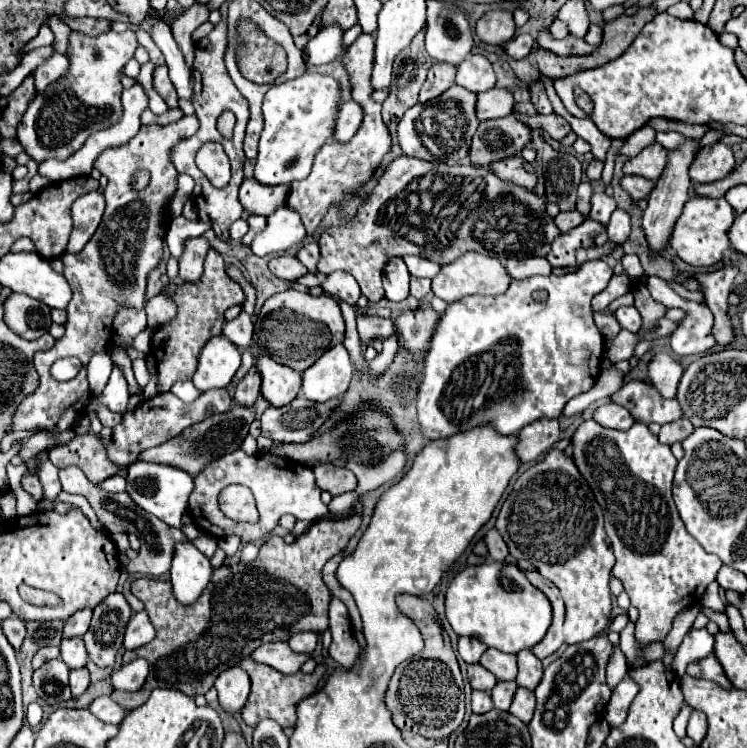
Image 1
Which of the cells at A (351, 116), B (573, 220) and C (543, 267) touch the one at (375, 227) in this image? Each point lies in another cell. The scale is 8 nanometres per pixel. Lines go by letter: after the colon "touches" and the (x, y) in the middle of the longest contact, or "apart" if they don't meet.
A: apart
B: touches (556, 226)
C: touches (524, 257)

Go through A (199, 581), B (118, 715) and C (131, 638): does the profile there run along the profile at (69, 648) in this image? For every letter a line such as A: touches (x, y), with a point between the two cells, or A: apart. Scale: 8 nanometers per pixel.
A: apart
B: apart
C: apart

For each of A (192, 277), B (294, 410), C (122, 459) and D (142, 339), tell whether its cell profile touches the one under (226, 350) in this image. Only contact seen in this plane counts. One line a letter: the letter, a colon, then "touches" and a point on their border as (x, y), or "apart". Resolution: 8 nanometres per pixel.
A: apart
B: apart
C: touches (213, 388)
D: apart

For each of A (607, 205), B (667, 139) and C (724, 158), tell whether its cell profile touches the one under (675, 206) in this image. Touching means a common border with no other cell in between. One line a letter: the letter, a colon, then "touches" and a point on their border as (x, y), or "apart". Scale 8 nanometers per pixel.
A: apart
B: touches (678, 146)
C: touches (690, 165)

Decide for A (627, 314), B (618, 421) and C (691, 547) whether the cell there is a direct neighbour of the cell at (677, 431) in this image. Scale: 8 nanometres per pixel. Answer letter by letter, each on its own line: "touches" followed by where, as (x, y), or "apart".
A: apart
B: apart
C: touches (662, 443)

